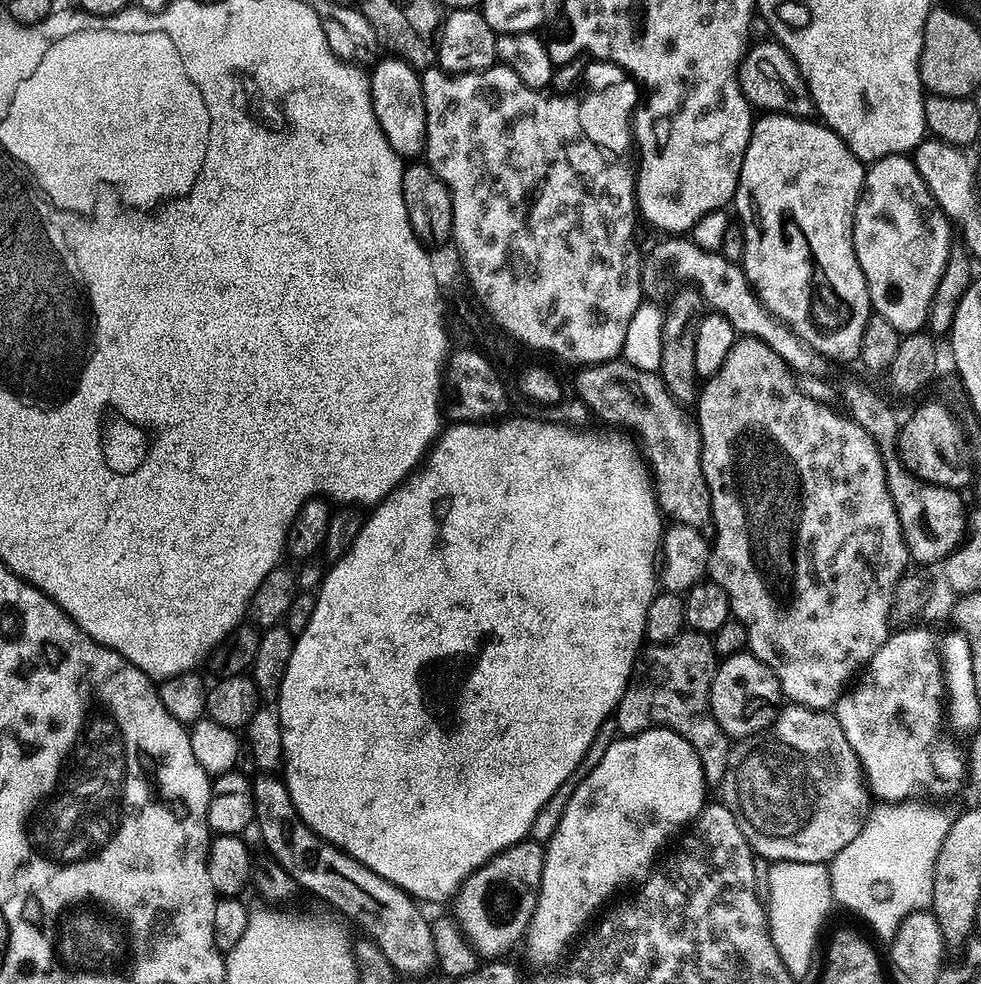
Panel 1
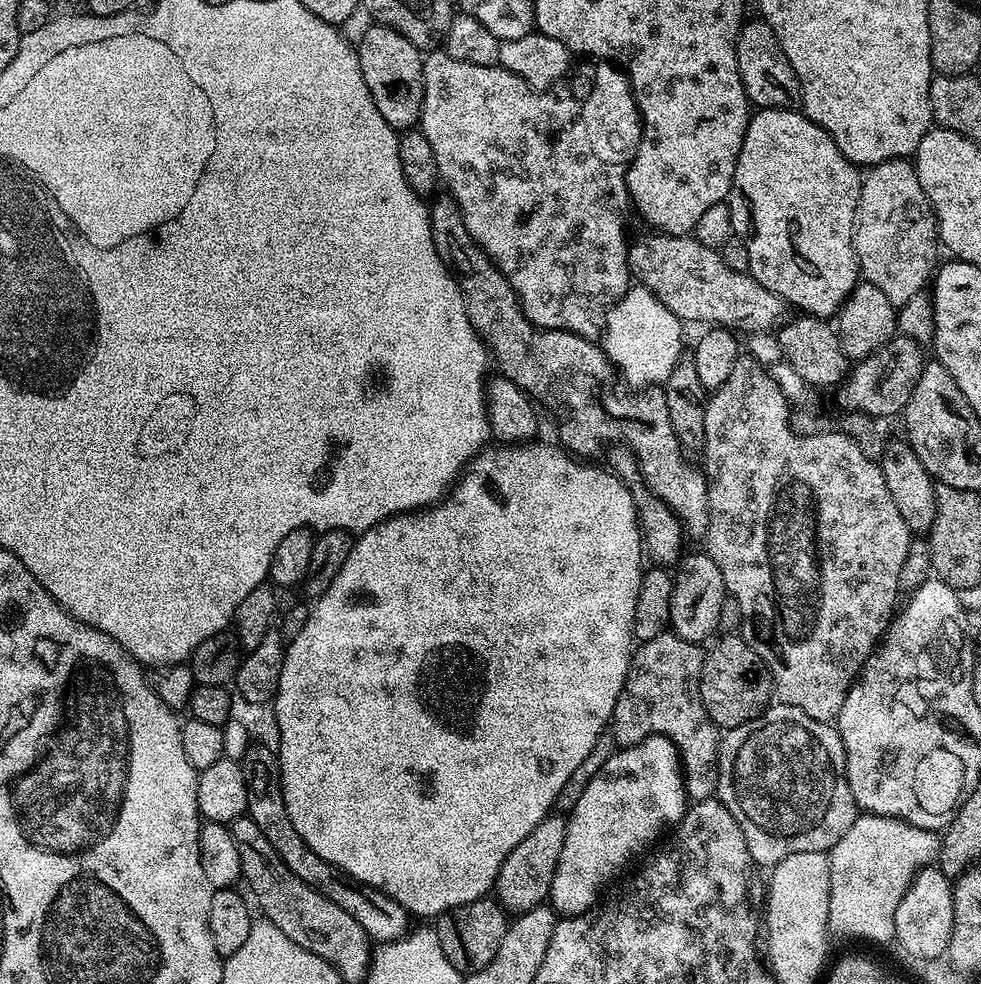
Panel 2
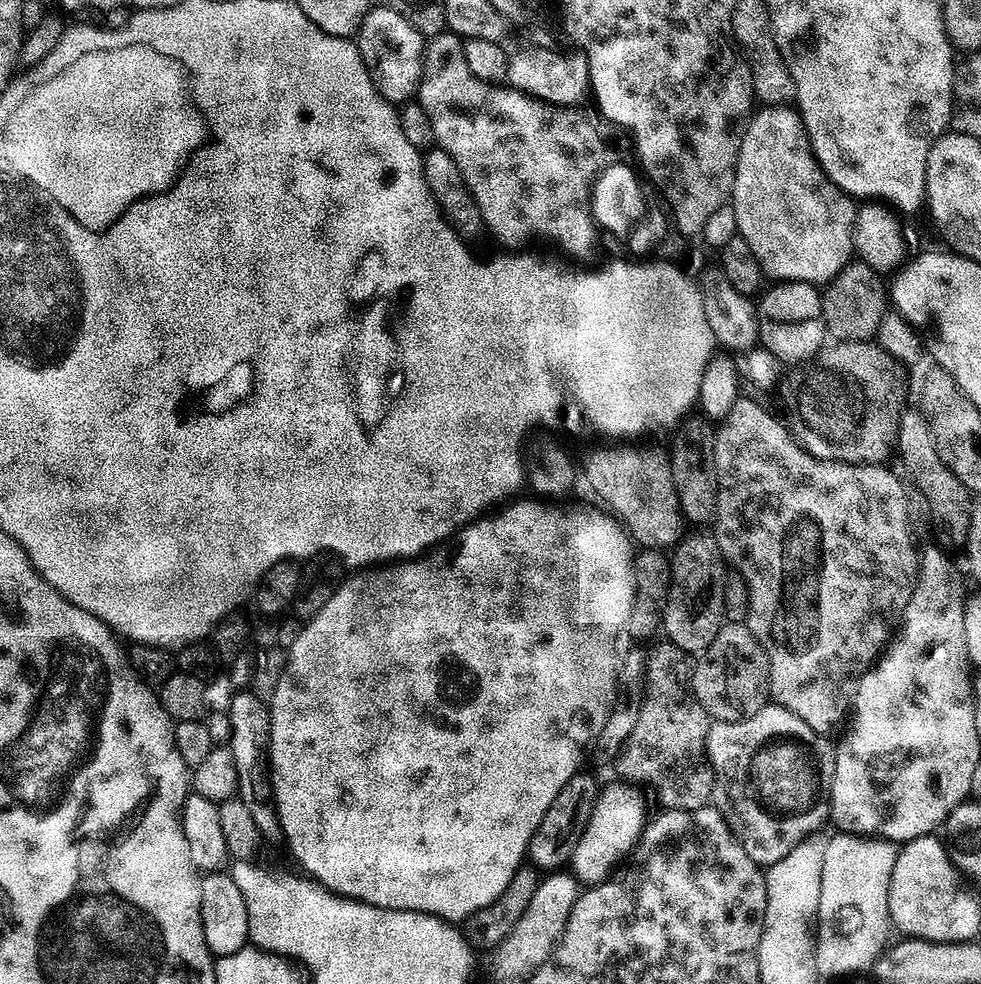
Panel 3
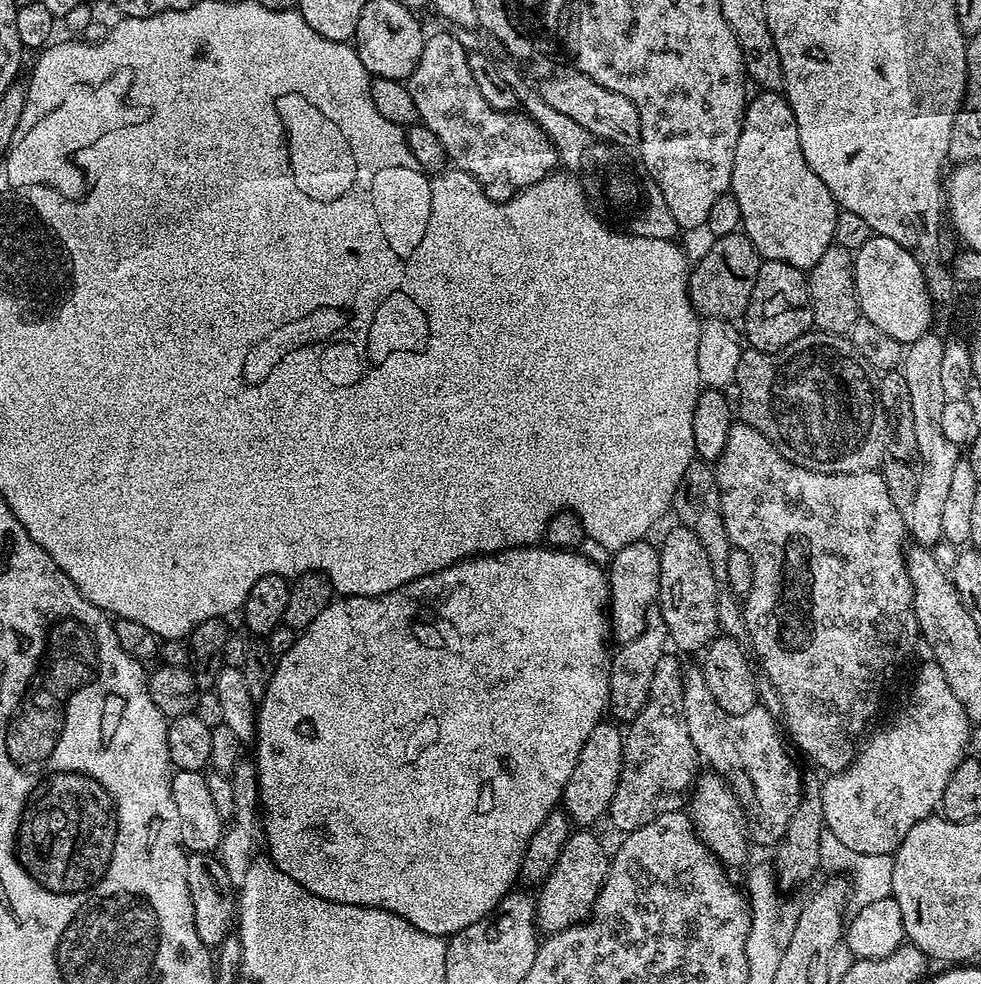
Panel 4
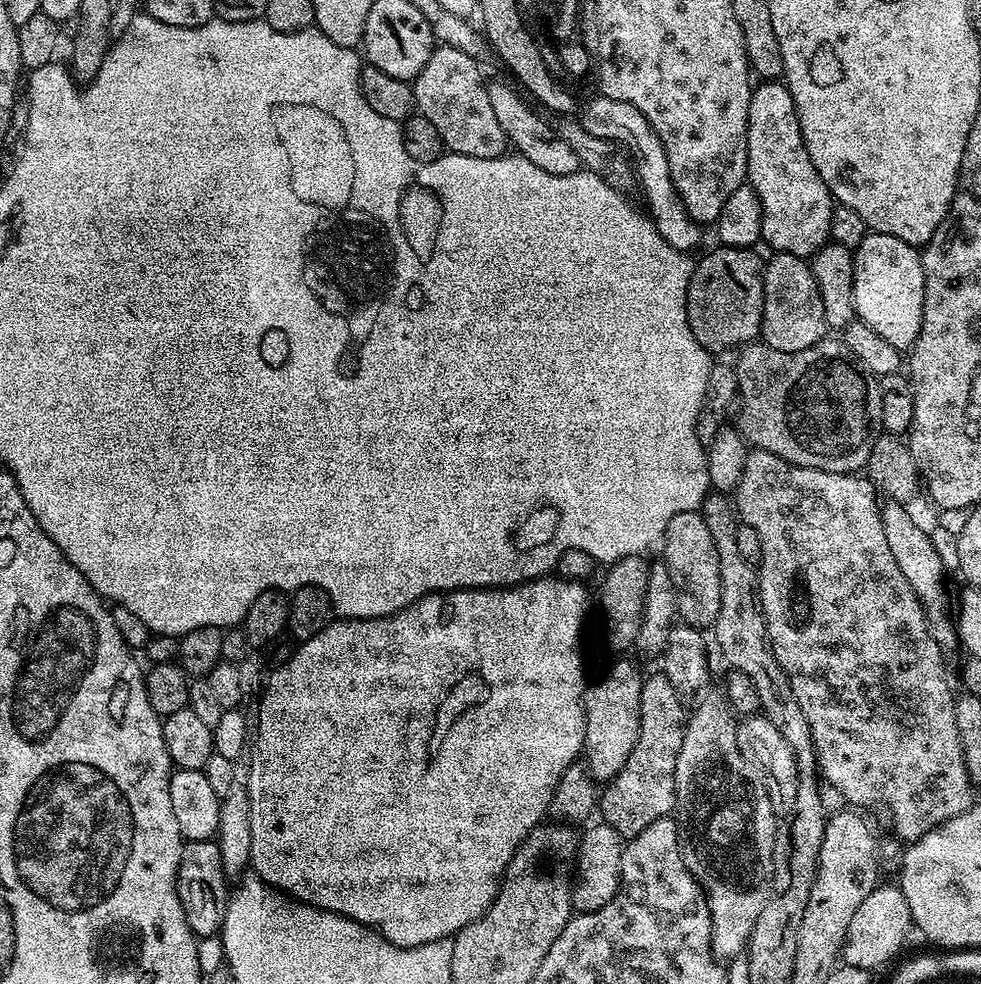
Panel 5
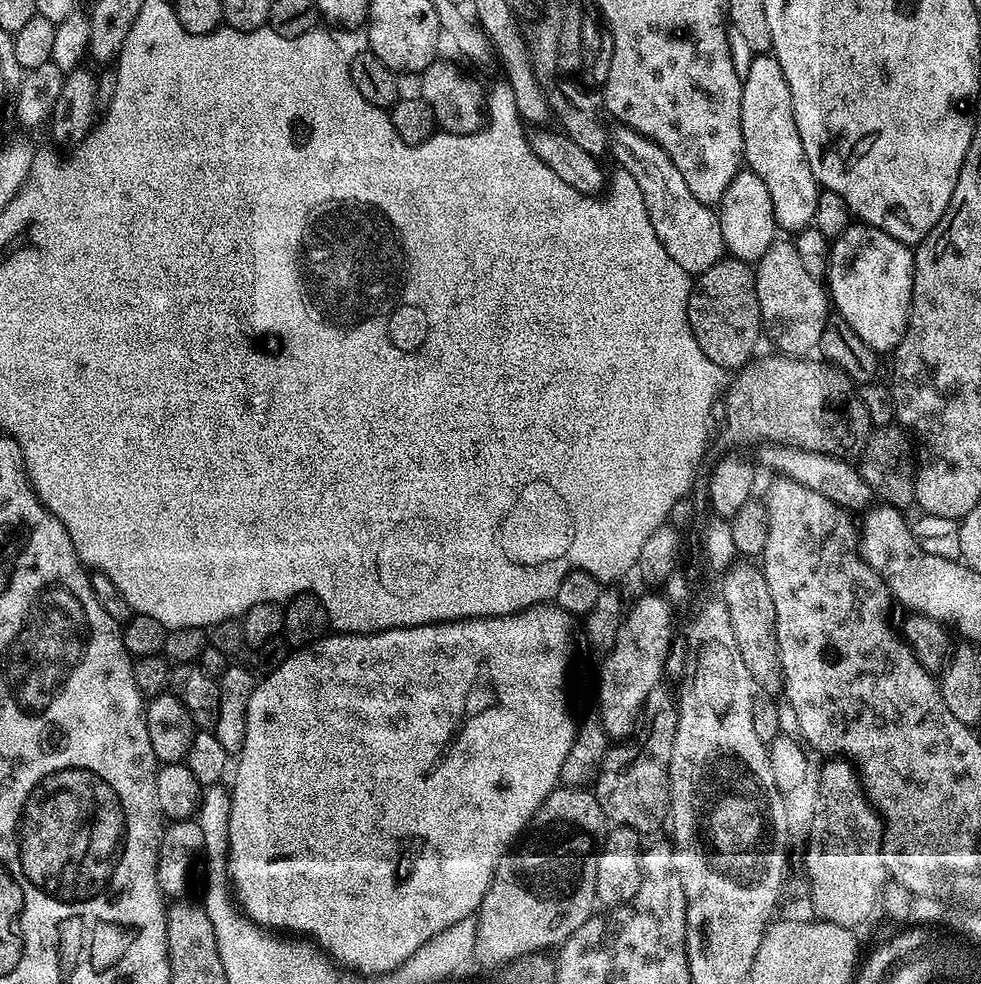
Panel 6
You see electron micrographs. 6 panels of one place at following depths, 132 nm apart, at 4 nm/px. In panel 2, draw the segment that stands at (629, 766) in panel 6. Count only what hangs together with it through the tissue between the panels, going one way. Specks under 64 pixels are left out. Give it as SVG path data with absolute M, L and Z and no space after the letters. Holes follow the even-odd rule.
M671 630L662 633L658 638L637 643L610 721L610 735L620 748L634 746L648 736L665 736L680 751L680 767L684 769L684 790L692 802L713 799L718 786L716 759L720 757L722 732L706 714L700 697L700 675L705 655L705 649L701 645L686 642Z

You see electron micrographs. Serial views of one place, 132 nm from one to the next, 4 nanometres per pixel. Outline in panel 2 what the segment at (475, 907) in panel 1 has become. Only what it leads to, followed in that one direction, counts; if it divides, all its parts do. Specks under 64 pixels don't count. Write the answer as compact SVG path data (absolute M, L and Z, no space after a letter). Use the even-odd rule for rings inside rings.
M549 814L537 828L526 834L526 838L522 838L522 842L518 842L518 846L514 846L514 850L510 850L506 862L502 862L498 870L494 885L498 903L505 912L519 914L548 900L554 874L558 870L558 858L562 854L562 842L566 842L565 817Z

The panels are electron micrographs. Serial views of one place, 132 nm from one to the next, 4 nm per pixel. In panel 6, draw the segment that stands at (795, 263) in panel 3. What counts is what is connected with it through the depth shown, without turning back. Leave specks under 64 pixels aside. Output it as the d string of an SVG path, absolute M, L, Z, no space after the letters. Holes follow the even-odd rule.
M756 54L751 57L752 61L748 64L748 72L743 73L742 79L742 146L744 147L744 164L747 171L758 174L758 178L762 178L762 182L766 182L766 190L770 190L770 202L774 202L774 218L776 219L777 229L786 231L788 234L795 234L809 227L814 218L814 206L818 206L818 198L821 194L821 187L817 184L814 174L810 170L810 162L806 162L806 150L802 150L802 138L798 138L798 126L794 122L794 106L792 105L792 95L790 94L790 86L786 86L786 78L782 74L782 66L778 66L776 57L771 54Z

